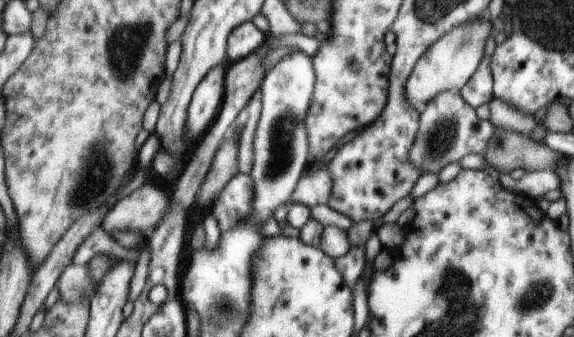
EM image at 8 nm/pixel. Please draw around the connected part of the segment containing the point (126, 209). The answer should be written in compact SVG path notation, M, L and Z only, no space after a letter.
M144 183L142 187L138 187L132 195L122 199L112 209L112 213L106 217L103 229L108 234L114 233L114 231L143 230L149 237L154 232L154 229L158 227L160 221L164 221L164 217L168 213L168 207L170 207L170 195L162 187L158 187L158 185Z

